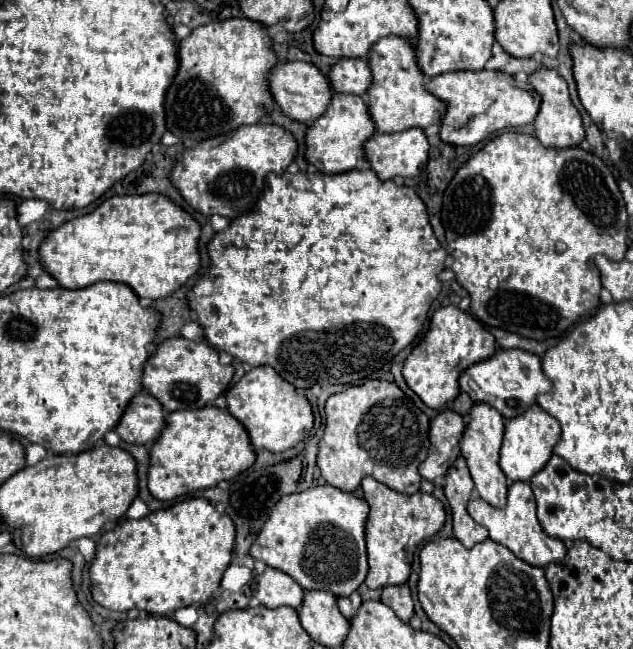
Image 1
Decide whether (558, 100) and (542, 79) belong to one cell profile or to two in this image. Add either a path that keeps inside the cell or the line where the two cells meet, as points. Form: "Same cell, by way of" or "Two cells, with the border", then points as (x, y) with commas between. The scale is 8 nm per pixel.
Same cell, by way of (548, 91)

